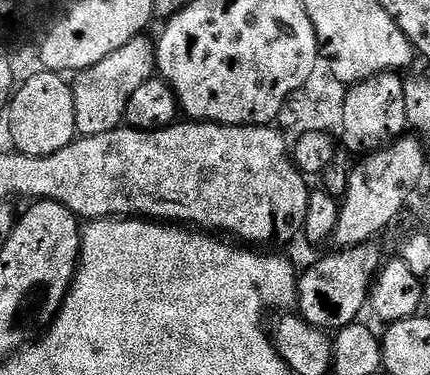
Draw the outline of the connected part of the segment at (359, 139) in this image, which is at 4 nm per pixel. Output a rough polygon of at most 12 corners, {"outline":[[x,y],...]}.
{"outline":[[404,75],[344,93],[343,142],[358,156],[404,137]]}

